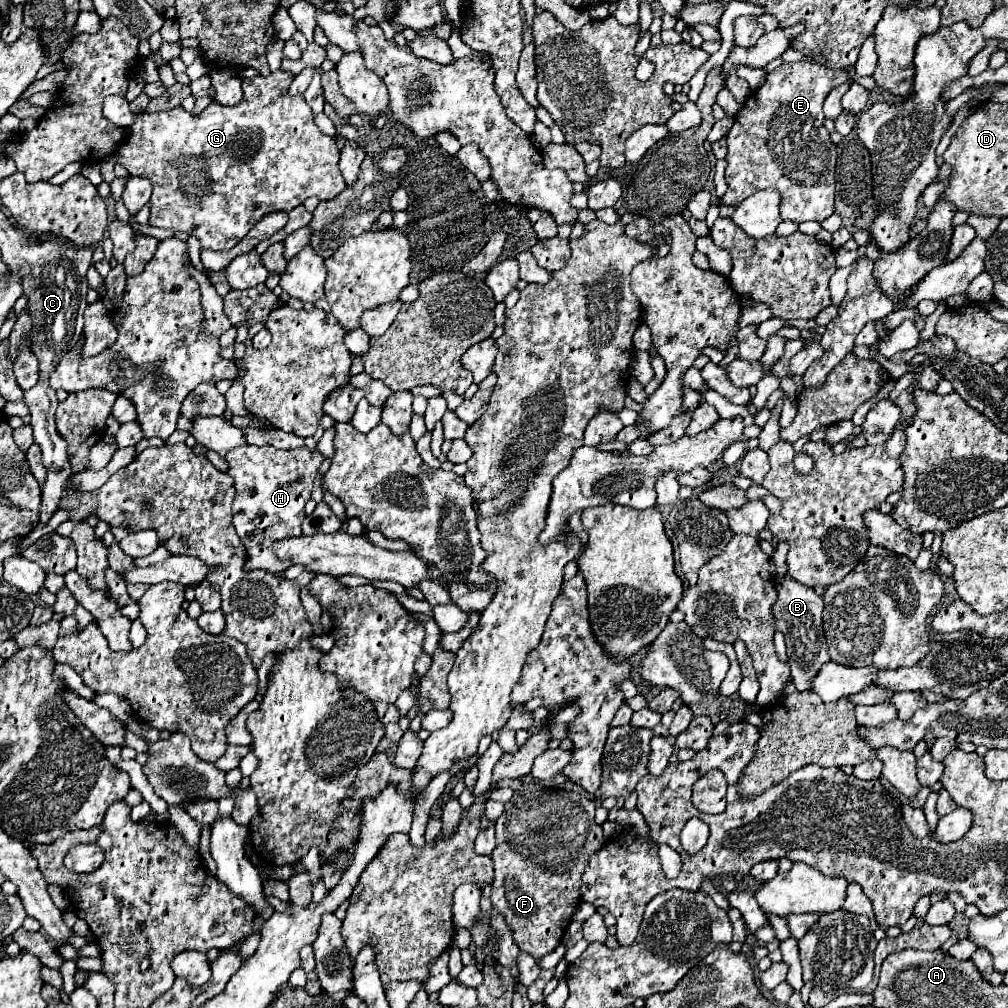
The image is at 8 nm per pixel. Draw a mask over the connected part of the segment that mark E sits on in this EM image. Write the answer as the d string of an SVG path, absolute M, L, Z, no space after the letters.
M803 59L797 63L783 63L771 73L767 73L767 79L763 87L759 87L755 93L751 93L745 101L745 107L735 117L735 123L727 135L727 193L723 195L721 203L725 205L737 205L755 191L761 189L777 189L781 193L781 217L785 221L823 221L827 219L833 209L835 199L835 161L837 151L835 145L829 139L827 129L823 127L823 111L821 105L825 97L831 93L833 87L849 81L849 71L845 69L827 69L821 63Z

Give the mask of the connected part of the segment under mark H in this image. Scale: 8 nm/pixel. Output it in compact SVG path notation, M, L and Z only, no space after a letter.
M247 445L237 447L227 455L229 471L235 487L233 501L233 525L245 545L245 571L265 569L269 573L281 573L291 563L279 563L271 555L271 539L283 539L301 535L301 523L305 519L305 503L311 499L313 479L319 471L323 455L309 451L307 447L281 451L271 445Z

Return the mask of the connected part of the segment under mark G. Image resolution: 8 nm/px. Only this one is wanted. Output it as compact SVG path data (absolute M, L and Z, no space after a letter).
M275 71L267 77L253 77L253 79L243 79L243 101L235 107L225 107L217 101L209 103L207 109L203 109L199 115L187 113L183 107L175 107L169 111L161 111L161 113L135 113L135 123L131 125L131 137L123 143L123 147L117 149L115 159L117 163L121 163L131 175L139 175L145 177L153 183L153 195L151 195L151 217L149 217L149 225L153 227L163 227L163 229L173 229L173 231L181 231L187 235L195 235L201 243L201 249L211 249L211 251L225 251L235 247L247 233L249 229L259 223L265 215L273 213L273 211L291 211L293 207L301 205L307 197L317 195L321 201L333 199L337 197L345 187L343 187L343 177L339 175L339 149L335 145L333 137L323 135L317 125L313 123L313 113L311 107L305 103L303 97L289 97L287 89L291 85L293 75L285 73L285 71Z

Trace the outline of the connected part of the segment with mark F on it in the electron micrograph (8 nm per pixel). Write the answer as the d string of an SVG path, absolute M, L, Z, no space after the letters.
M525 781L523 789L505 803L503 815L495 821L495 833L497 847L491 855L495 863L491 903L497 913L505 917L521 953L529 953L535 961L539 961L561 943L563 931L571 923L571 917L581 901L581 875L587 867L587 859L605 843L601 825L595 823L595 799L579 791L567 791L553 781Z

